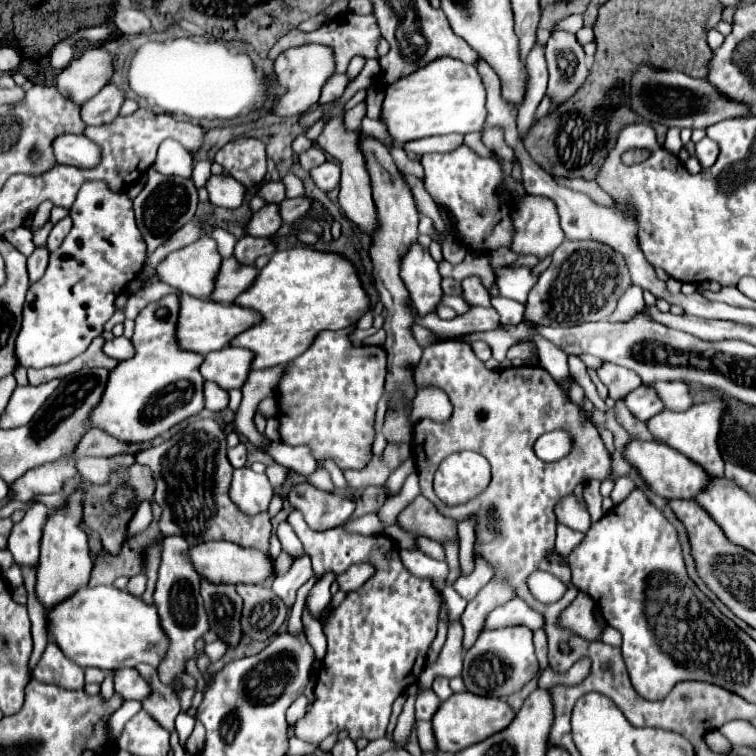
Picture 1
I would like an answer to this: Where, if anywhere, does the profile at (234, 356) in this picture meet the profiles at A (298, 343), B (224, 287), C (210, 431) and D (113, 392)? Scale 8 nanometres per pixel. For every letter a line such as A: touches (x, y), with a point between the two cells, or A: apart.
A: touches (248, 349)
B: apart
C: apart
D: touches (200, 370)

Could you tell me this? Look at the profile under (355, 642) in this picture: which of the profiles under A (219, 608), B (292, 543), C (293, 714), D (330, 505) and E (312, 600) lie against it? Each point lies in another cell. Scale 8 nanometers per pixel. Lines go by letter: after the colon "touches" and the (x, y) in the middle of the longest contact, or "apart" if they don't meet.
A: apart
B: touches (296, 535)
C: touches (298, 720)
D: touches (311, 527)
E: touches (325, 573)

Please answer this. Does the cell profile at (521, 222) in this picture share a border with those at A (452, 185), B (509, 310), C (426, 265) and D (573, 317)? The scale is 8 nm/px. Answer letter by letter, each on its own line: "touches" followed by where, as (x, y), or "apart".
A: touches (512, 225)
B: apart
C: apart
D: touches (557, 247)

